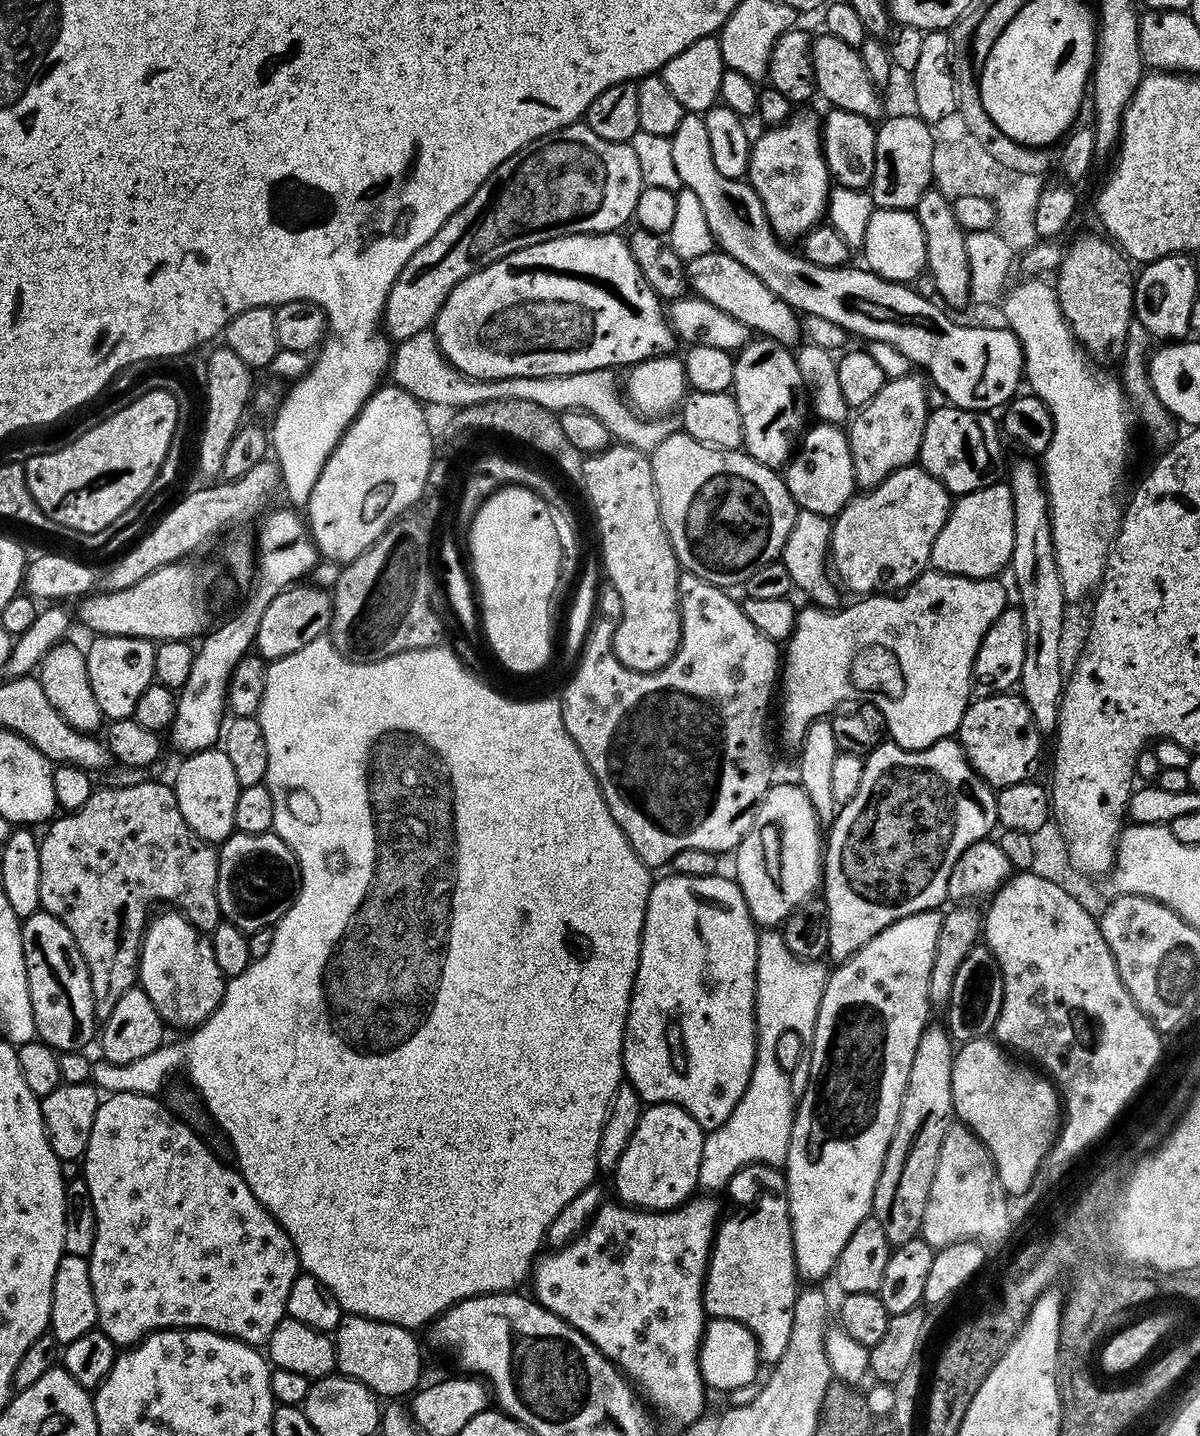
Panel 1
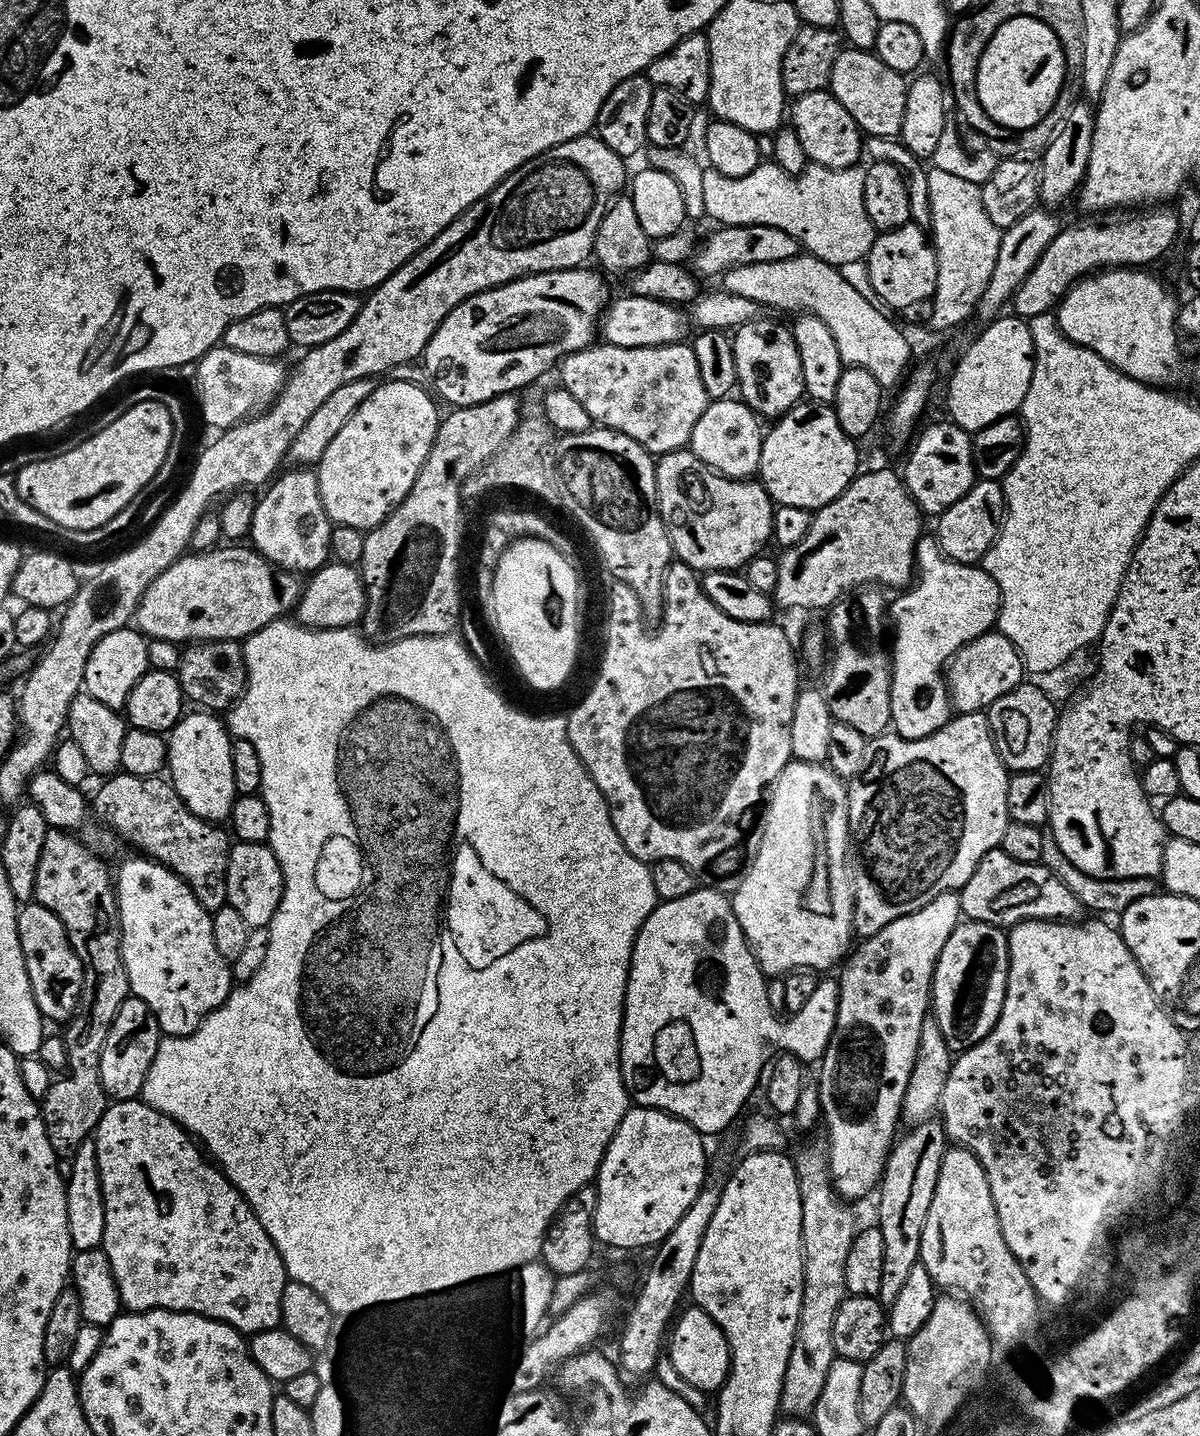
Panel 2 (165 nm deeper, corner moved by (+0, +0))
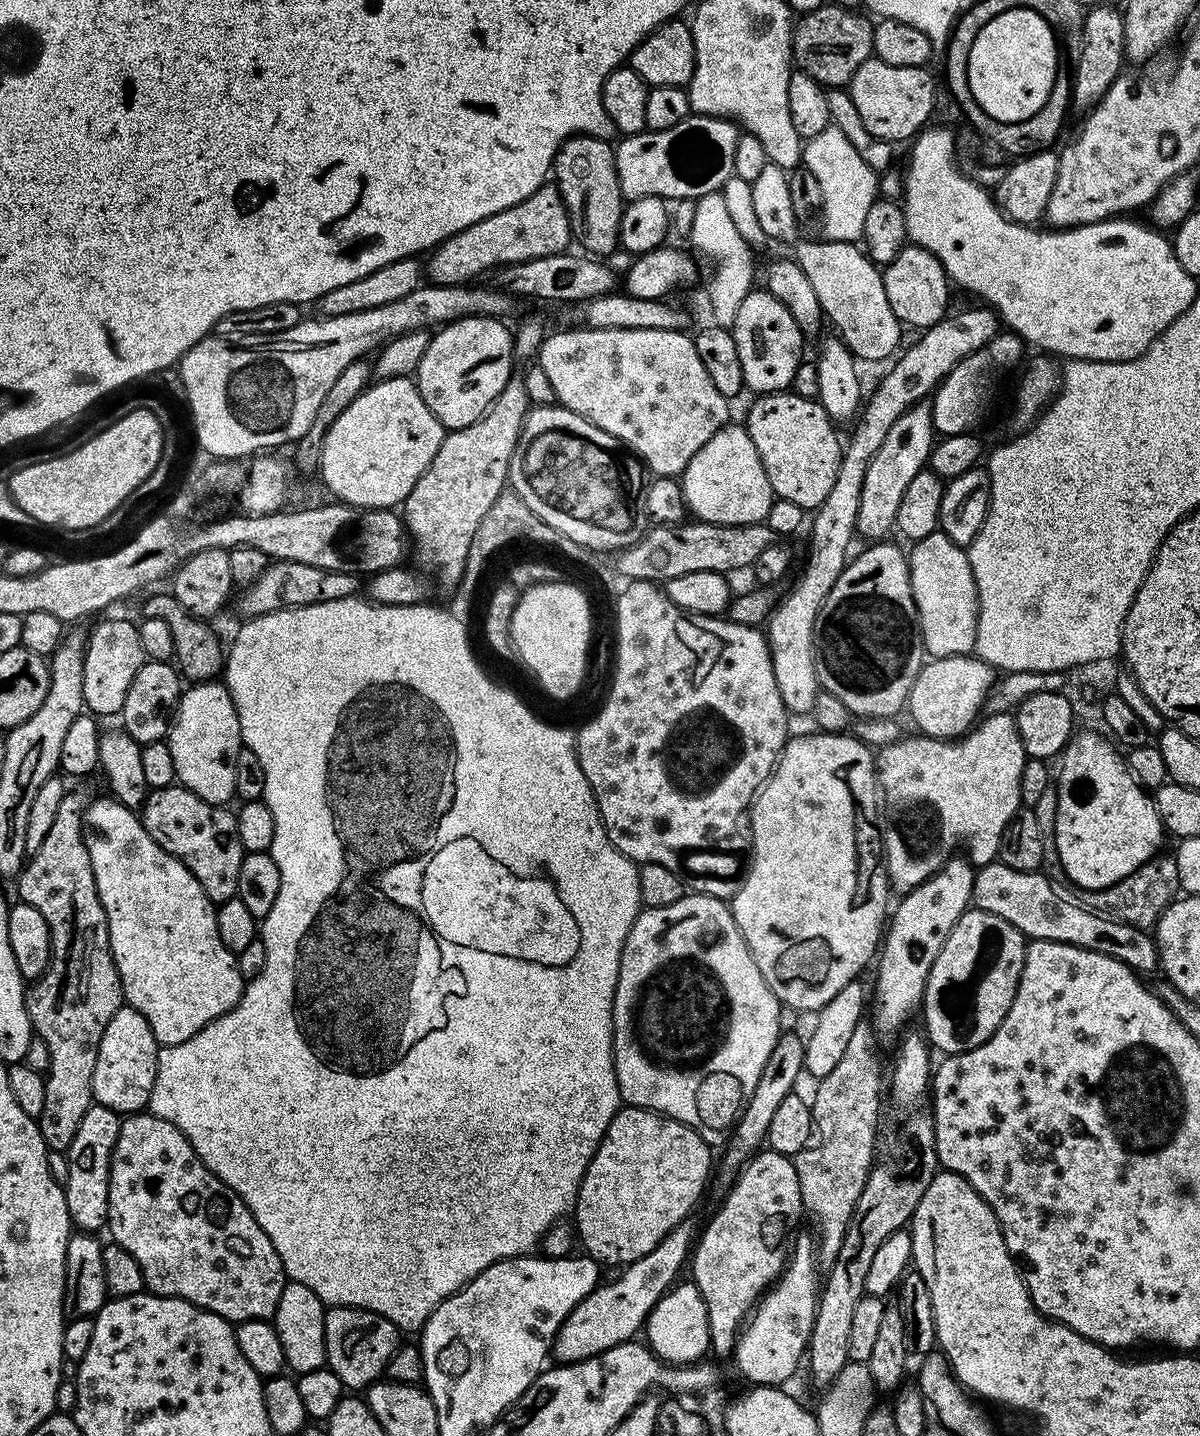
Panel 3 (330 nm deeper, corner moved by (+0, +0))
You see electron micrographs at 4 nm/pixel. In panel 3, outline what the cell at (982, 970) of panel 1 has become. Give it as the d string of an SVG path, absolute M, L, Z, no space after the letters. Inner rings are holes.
M977 907L961 914L954 930L950 930L950 938L946 938L938 958L934 958L934 966L924 987L922 1016L924 1012L925 1029L923 1028L923 1031L933 1049L941 1048L944 1054L968 1052L971 1048L982 1046L982 1042L989 1040L1002 1022L1002 1018L1006 1018L1014 1002L1014 994L1018 990L1024 965L1025 947L1026 938L1017 928L1010 926L1006 918L998 918Z

